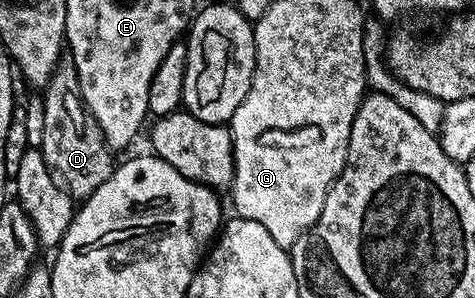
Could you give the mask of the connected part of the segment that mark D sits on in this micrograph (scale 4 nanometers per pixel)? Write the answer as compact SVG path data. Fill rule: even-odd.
M69 53L63 54L57 61L53 77L49 77L47 86L42 88L43 95L43 128L37 131L37 147L42 151L49 169L54 173L55 178L63 184L63 187L70 193L72 199L82 201L88 199L115 171L117 159L114 159L113 148L105 141L97 121L89 114L83 99L79 95L81 85L77 81L77 65Z

